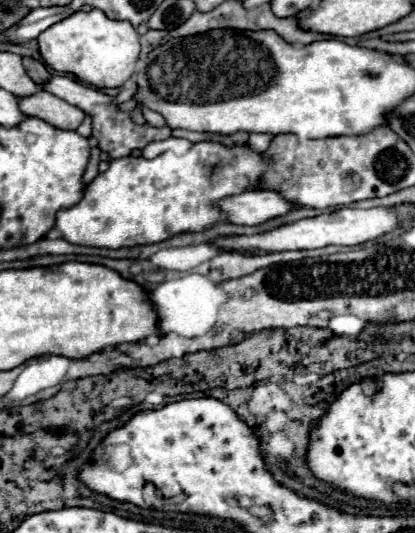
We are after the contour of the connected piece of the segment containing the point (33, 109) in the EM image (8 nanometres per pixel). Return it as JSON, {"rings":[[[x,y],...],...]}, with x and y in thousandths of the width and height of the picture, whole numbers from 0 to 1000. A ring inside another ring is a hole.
{"rings":[[[92,169],[87,176],[48,188],[48,206],[63,218],[87,218],[149,244],[183,244],[207,221],[207,214],[193,203],[145,188],[140,180],[111,169]]]}

